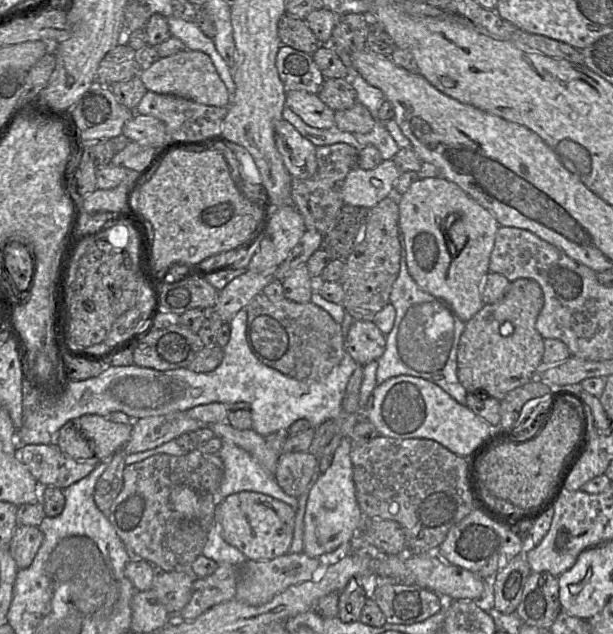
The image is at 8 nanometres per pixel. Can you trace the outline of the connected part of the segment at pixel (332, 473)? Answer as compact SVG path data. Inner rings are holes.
M343 437L336 449L332 465L320 475L310 490L304 515L303 552L310 557L319 557L341 546L348 546L358 533L364 518L361 512L353 481L350 452L353 447L350 437Z

